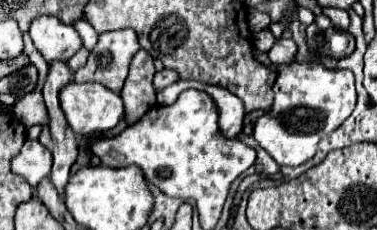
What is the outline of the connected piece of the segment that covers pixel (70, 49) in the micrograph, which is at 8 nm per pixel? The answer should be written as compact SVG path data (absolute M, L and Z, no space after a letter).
M38 16L30 24L30 38L42 52L46 62L70 60L82 48L82 40L72 24L64 24L56 16Z

